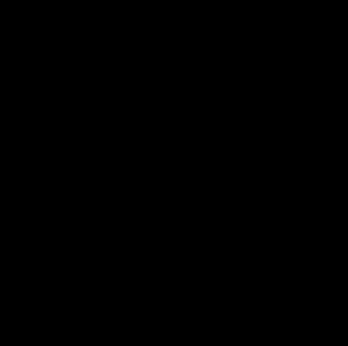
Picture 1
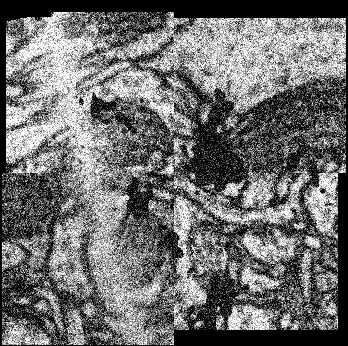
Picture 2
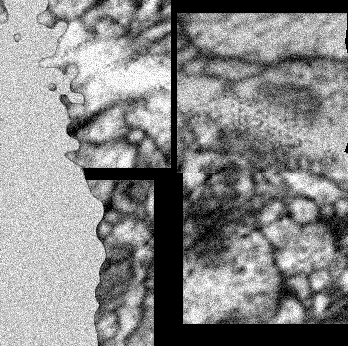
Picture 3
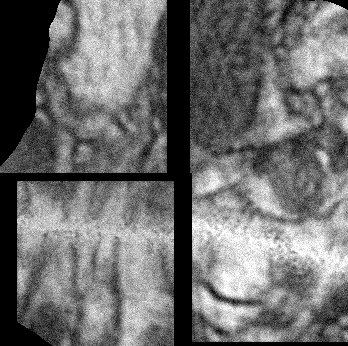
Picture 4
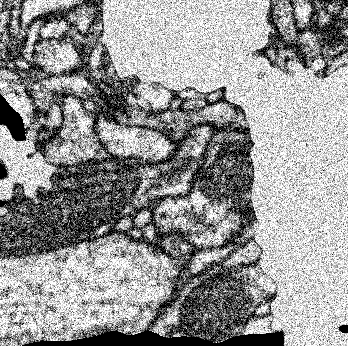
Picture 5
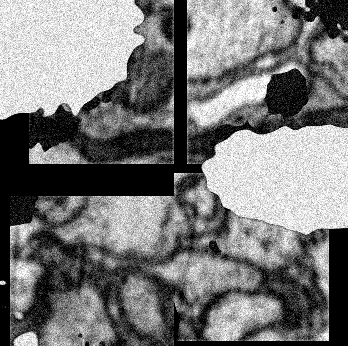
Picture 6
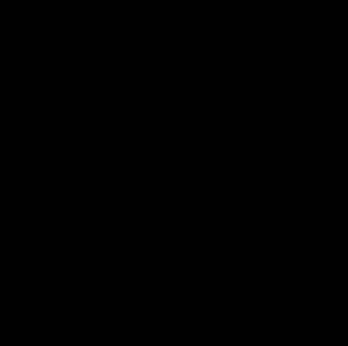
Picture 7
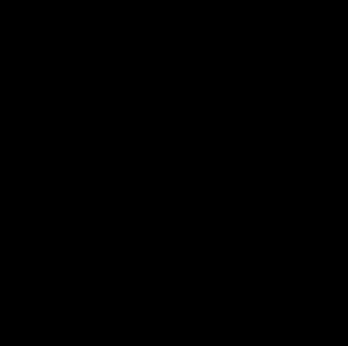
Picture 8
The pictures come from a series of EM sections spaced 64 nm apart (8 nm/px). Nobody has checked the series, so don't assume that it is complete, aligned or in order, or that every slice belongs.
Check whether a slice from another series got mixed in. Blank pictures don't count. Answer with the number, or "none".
6

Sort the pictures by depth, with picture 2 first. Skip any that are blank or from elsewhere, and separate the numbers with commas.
2, 5, 4, 3

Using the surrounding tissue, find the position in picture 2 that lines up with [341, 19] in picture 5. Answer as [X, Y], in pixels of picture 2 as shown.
[16, 297]

